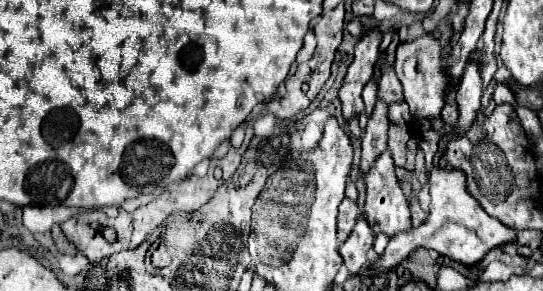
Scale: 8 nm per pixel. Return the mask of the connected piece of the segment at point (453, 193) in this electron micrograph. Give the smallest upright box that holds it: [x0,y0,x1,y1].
[374,164,516,272]

